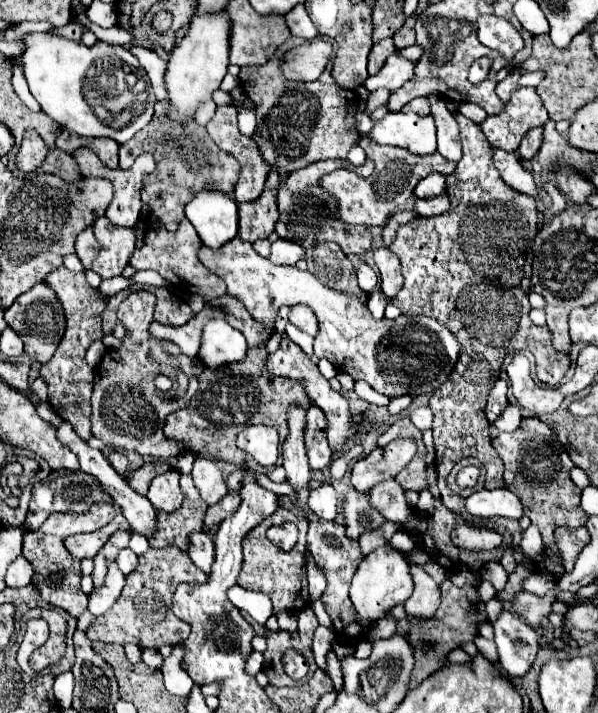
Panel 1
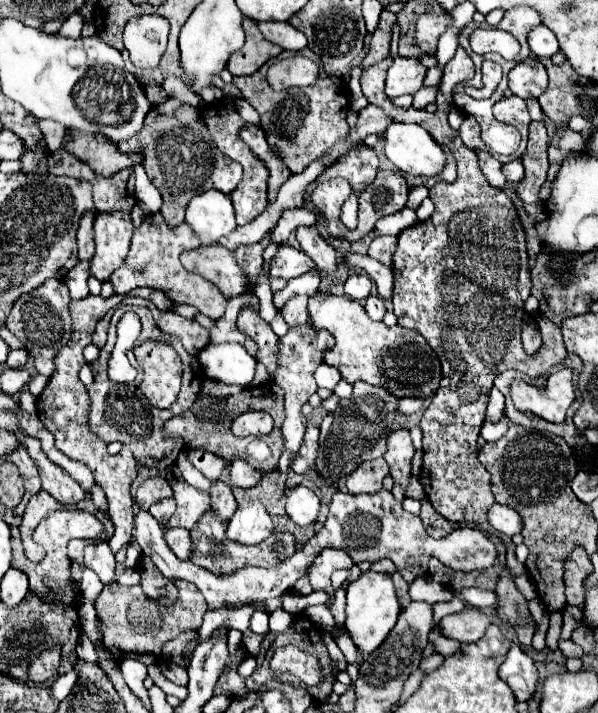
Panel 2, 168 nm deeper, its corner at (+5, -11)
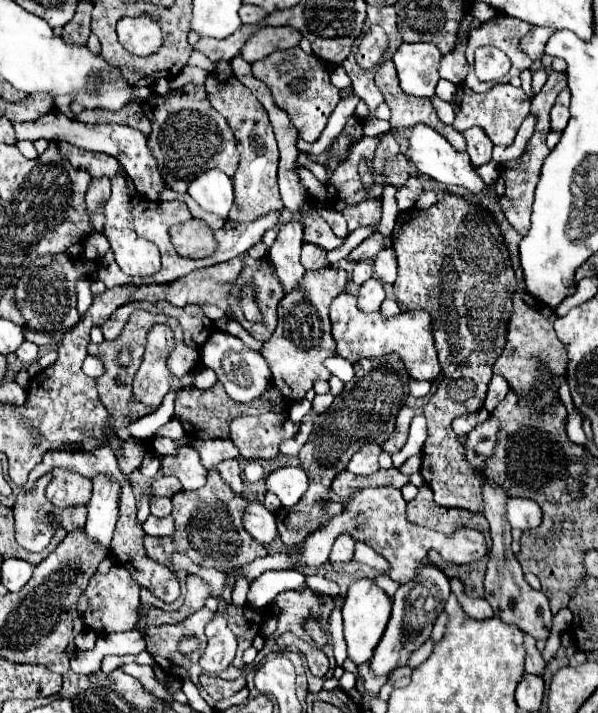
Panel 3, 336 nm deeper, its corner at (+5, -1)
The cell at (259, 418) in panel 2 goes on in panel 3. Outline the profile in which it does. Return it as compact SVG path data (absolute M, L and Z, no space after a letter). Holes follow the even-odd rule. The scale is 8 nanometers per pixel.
M275 412L261 416L239 416L231 422L231 436L245 458L271 460L279 454L279 442L285 440L285 418Z

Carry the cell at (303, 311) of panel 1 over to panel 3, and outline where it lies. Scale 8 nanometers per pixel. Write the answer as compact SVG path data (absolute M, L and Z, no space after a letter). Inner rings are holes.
M291 220L287 224L281 224L277 230L277 240L269 248L269 258L275 264L277 276L287 290L295 290L299 282L303 280L305 268L299 262L303 244L303 224L297 220Z

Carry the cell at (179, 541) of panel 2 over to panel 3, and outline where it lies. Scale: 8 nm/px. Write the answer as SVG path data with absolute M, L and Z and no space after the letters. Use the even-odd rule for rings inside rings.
M149 516L145 522L143 522L143 530L149 534L149 536L167 536L171 534L173 530L173 518L171 520L159 520L155 516Z

